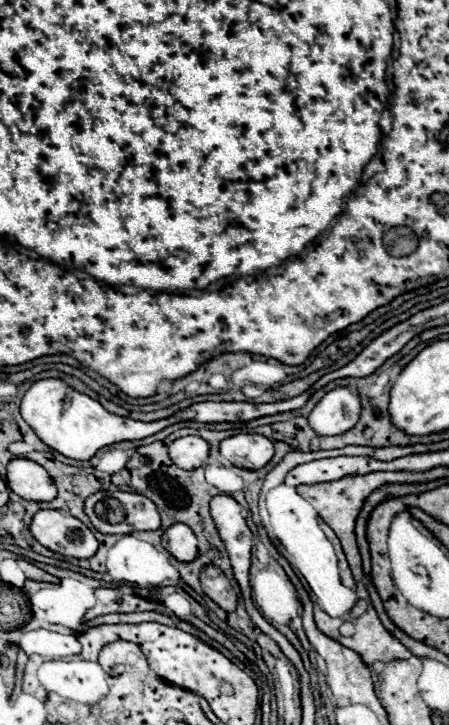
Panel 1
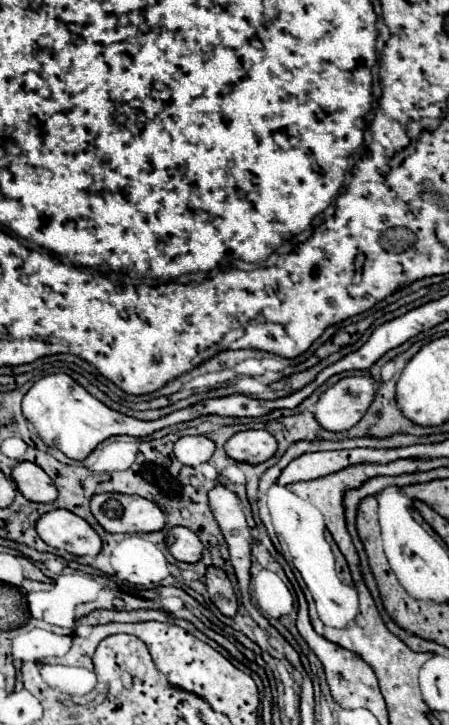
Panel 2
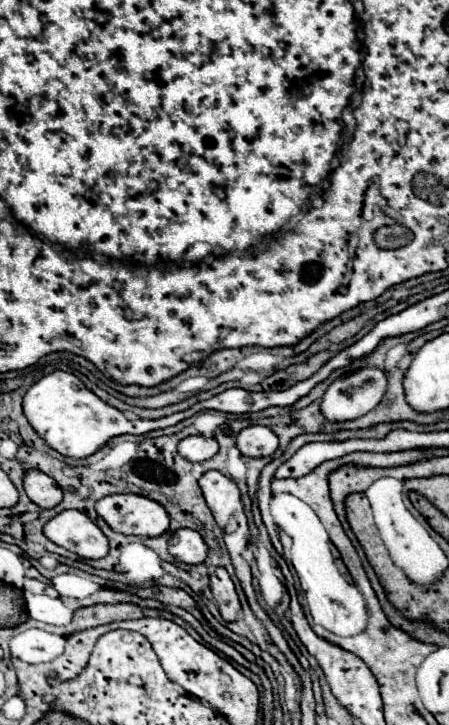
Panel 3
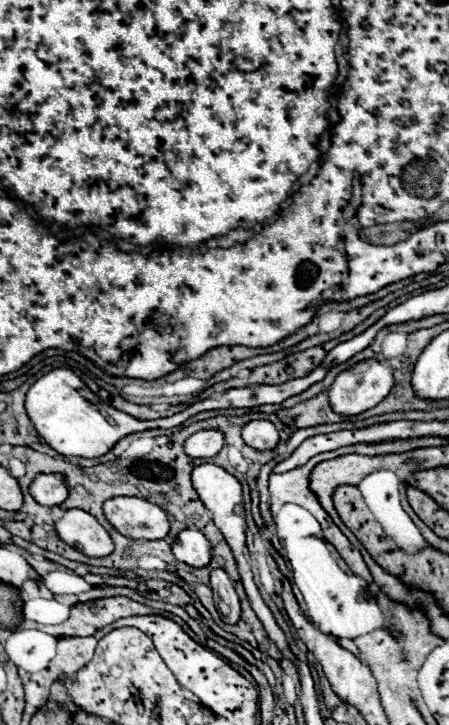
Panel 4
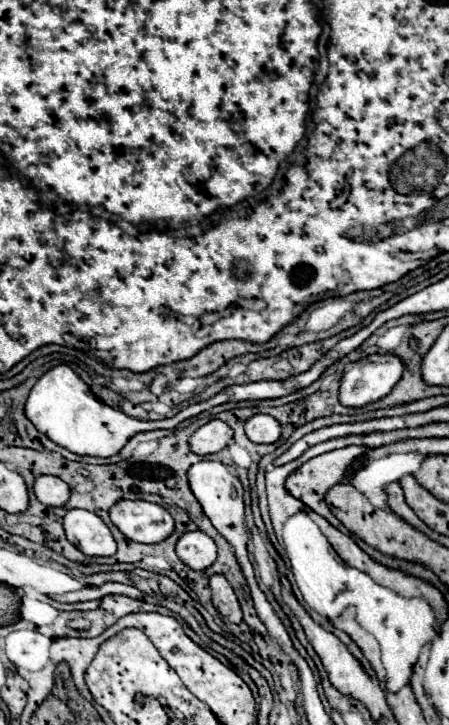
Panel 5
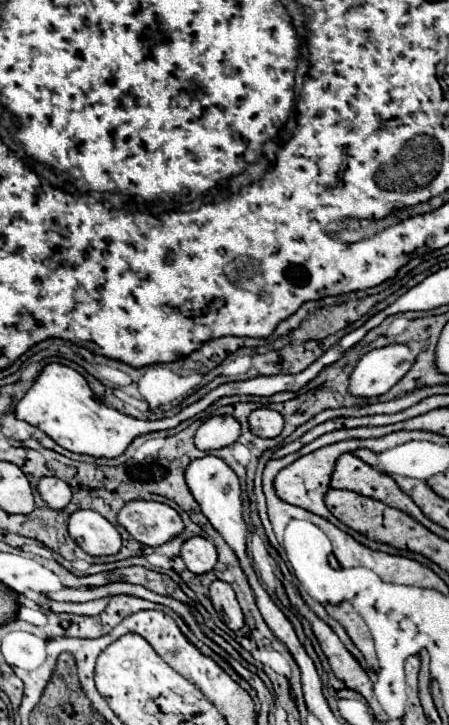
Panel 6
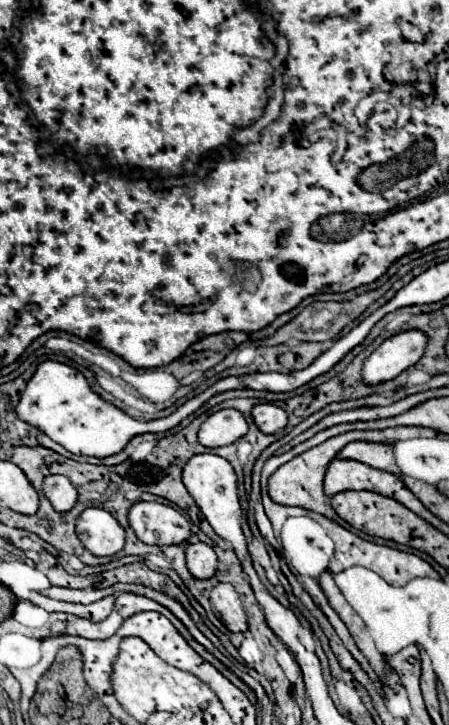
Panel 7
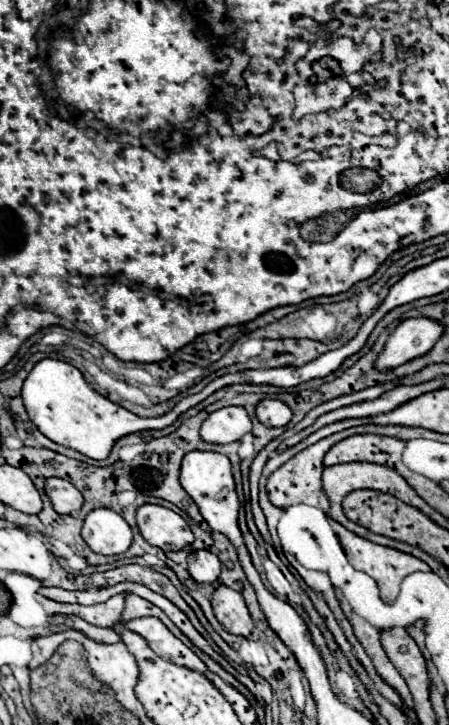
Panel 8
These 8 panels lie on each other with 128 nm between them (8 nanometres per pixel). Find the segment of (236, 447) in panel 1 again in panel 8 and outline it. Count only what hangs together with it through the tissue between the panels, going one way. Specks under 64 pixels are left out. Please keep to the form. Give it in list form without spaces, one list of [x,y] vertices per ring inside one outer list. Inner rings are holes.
[[[266,398],[256,406],[256,418],[268,428],[278,428],[278,426],[286,426],[290,422],[292,410],[280,400]]]

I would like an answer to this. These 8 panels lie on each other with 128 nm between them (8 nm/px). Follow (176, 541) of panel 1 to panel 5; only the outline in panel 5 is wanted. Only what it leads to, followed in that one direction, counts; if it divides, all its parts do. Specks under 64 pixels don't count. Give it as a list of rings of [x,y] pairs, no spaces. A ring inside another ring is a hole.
[[[194,530],[180,536],[176,542],[176,554],[192,570],[206,570],[216,560],[216,544],[208,534]]]

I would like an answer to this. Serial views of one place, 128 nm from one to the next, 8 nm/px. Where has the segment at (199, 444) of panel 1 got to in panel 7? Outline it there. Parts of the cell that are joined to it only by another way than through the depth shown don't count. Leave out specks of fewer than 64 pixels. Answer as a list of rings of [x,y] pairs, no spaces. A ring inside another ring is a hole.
[[[220,410],[212,414],[200,428],[198,440],[202,446],[228,446],[248,432],[248,424],[238,410]]]

